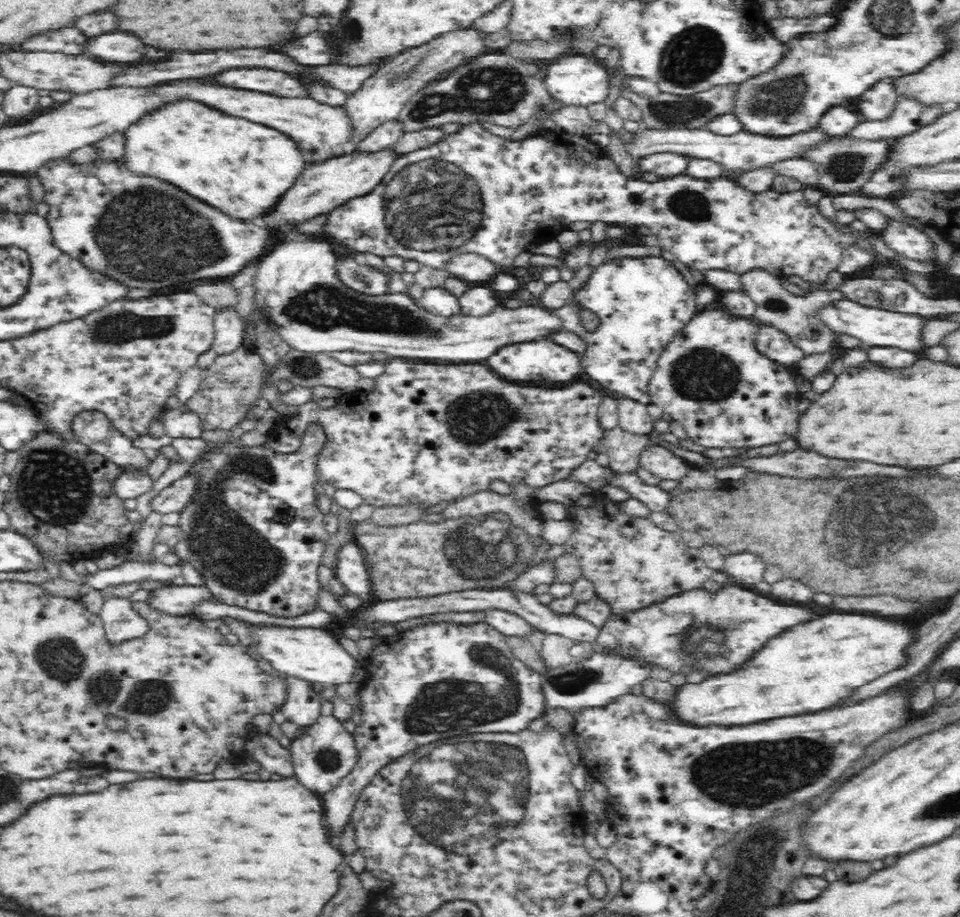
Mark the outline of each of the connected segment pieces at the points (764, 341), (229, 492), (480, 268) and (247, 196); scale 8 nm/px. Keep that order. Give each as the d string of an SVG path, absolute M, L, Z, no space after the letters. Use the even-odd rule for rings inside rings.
M766 324L760 326L756 348L766 357L786 366L796 365L807 355L782 329Z
M312 424L302 438L302 446L298 452L281 453L266 447L266 445L258 446L242 446L242 442L238 440L219 439L214 440L208 445L208 450L204 452L197 460L190 466L187 474L195 476L195 492L192 500L186 503L186 506L179 512L180 519L177 524L179 528L179 539L172 547L172 551L176 553L181 562L190 564L203 578L203 586L206 591L212 595L212 599L216 603L222 603L230 606L237 606L240 608L254 610L254 612L264 612L276 618L298 618L304 616L312 610L318 610L320 606L320 592L324 585L320 583L318 577L318 568L322 566L322 556L324 556L324 548L326 542L333 533L333 528L330 528L324 523L324 515L318 508L318 494L320 492L319 484L317 482L317 470L315 467L315 456L318 454L323 442L325 441L325 434L317 424Z
M464 253L453 257L446 268L448 272L466 282L486 282L494 276L494 266L496 264L488 258Z
M198 100L164 104L136 120L123 136L122 161L128 171L164 180L238 220L266 212L304 170L296 142L282 132L230 116Z

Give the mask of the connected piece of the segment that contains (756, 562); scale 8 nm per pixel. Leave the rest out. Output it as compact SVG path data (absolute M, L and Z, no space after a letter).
M731 553L725 557L723 572L726 572L730 578L744 584L760 584L764 582L764 574L771 569L760 556L754 556L752 553Z

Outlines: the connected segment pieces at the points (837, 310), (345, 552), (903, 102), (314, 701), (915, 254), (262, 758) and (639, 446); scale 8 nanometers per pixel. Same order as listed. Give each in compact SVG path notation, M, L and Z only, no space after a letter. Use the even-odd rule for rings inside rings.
M838 300L836 302L828 303L823 307L820 307L816 311L818 320L821 320L832 332L836 334L848 334L848 336L854 336L864 340L866 344L870 346L896 346L896 348L902 348L902 350L920 350L924 354L925 344L923 342L923 330L922 320L927 318L920 318L914 314L898 314L898 312L892 312L891 310L880 310L880 308L874 308L873 306L862 306L858 302L848 300Z
M350 540L349 543L340 548L334 571L335 577L346 589L346 594L358 596L363 606L375 602L375 598L372 598L374 594L370 590L371 578L366 566L364 551L357 542Z
M900 96L896 102L896 111L886 121L864 120L848 138L863 140L894 140L931 124L939 118L940 110L926 110L923 104L908 102L909 98Z
M291 676L286 677L285 680L287 697L280 708L283 715L300 728L314 725L321 715L322 697L306 680L295 679Z
M890 219L884 226L884 230L876 232L880 234L882 242L894 252L912 260L922 261L936 257L934 244L927 234L920 232L920 228L914 228L908 222L898 222Z
M268 734L248 735L244 739L244 751L252 756L253 760L260 762L268 772L292 777L294 768L289 749L282 747L280 743L281 741Z
M620 425L604 430L602 436L605 454L609 456L608 467L616 472L634 472L640 465L641 450L654 443L646 435L632 434Z

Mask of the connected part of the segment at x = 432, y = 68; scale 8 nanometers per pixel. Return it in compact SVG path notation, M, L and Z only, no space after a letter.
M468 26L464 30L456 30L450 32L446 36L440 36L438 40L432 40L426 46L420 48L412 48L404 54L394 56L390 62L385 61L381 64L374 74L367 78L362 88L358 92L354 92L345 102L345 108L351 114L351 122L357 128L357 134L351 143L351 146L358 144L360 140L364 140L370 131L380 126L380 124L398 120L399 114L408 102L416 94L416 92L428 87L434 80L438 80L438 76L451 72L454 68L468 64L470 60L482 56L482 54L490 54L494 50L486 46L488 34L482 32L476 26Z

